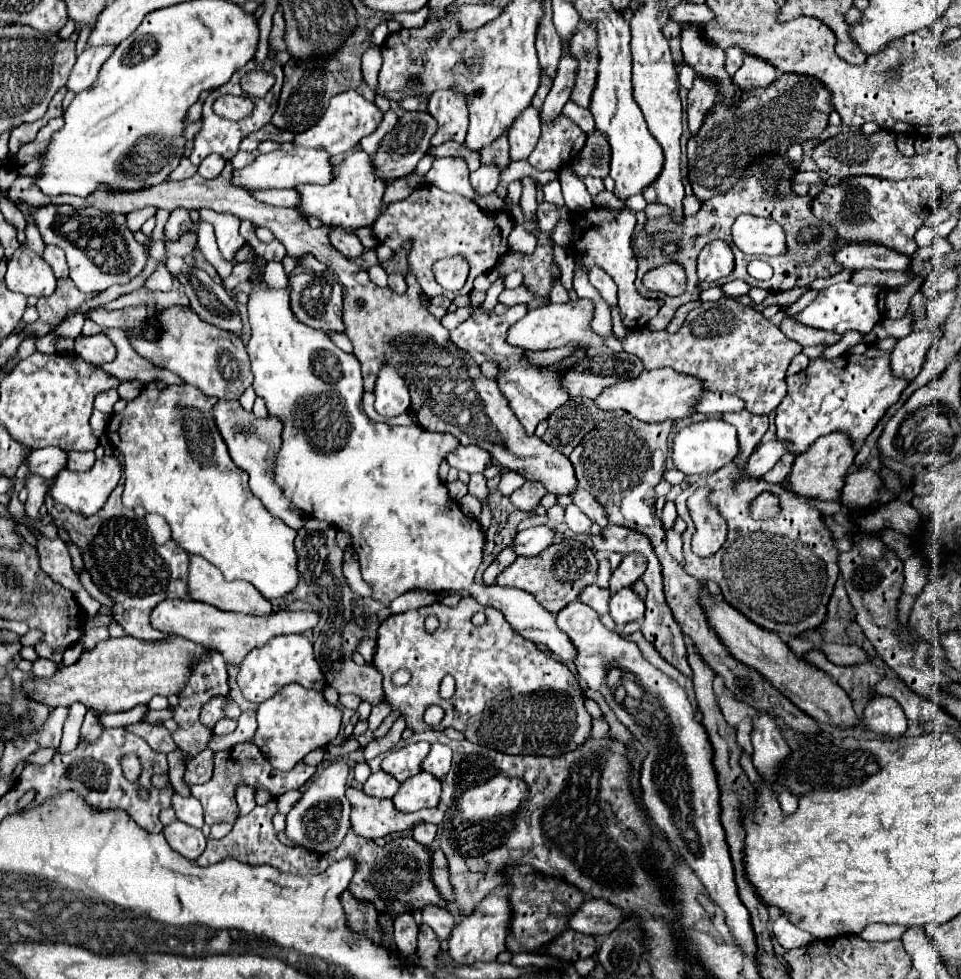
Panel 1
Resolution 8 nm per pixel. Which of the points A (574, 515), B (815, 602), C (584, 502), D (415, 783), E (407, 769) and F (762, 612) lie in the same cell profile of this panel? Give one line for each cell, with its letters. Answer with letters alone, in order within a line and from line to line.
A
B F
C
D
E

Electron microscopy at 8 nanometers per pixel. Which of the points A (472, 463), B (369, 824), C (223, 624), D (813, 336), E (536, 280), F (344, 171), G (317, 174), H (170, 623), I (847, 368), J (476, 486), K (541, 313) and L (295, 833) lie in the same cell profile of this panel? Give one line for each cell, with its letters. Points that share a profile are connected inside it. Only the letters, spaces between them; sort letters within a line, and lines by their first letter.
A
B
C H
D
E
F
G
I
J
K
L

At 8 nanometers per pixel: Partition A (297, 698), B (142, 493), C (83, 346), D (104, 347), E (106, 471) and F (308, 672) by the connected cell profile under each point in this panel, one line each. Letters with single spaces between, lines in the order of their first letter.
A
B
C D
E
F

